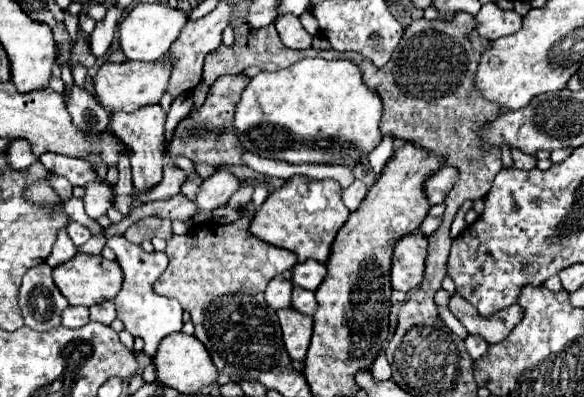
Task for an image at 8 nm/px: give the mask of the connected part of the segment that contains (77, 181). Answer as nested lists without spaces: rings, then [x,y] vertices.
[[[45,152],[41,158],[41,164],[59,174],[59,176],[65,176],[73,186],[87,186],[89,182],[103,182],[91,162],[87,158],[71,158],[71,156],[63,156],[63,154],[55,154],[55,152]]]

